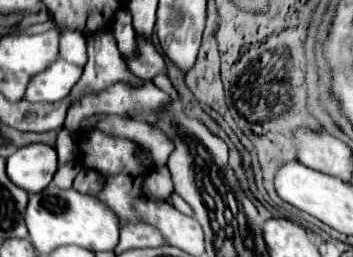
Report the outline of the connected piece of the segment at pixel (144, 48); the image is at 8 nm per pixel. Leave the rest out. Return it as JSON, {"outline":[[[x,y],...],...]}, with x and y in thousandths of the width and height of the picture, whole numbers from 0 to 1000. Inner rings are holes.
{"outline":[[[388,148],[394,210],[360,233],[360,257],[377,288],[388,288],[405,311],[433,311],[445,288],[473,288],[473,249],[462,218],[439,195],[428,163],[411,163],[405,148]]]}

